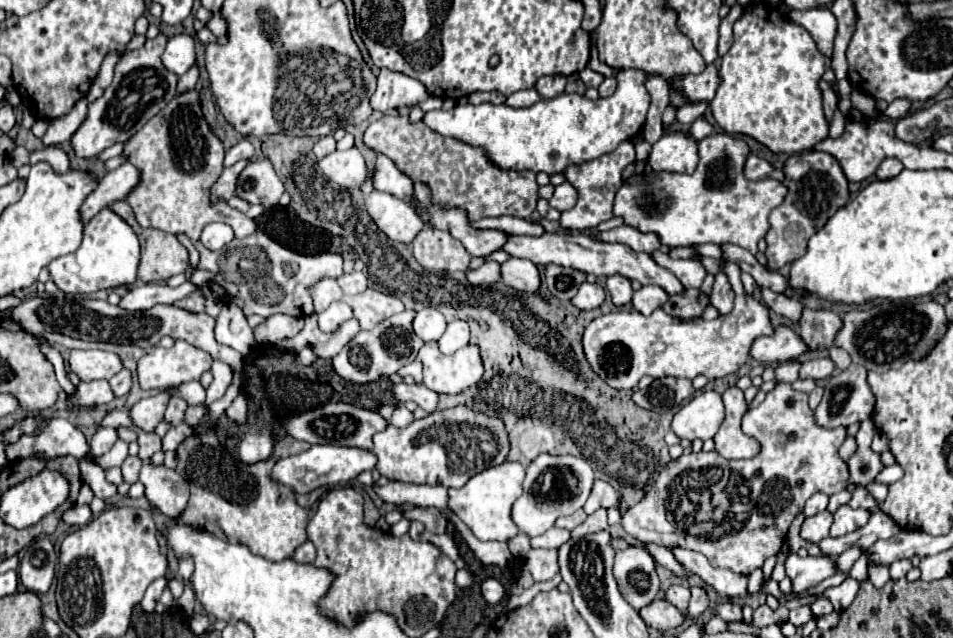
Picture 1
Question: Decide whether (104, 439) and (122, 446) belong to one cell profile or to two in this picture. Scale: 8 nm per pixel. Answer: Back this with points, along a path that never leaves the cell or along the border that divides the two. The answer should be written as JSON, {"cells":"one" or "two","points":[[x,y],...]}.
{"cells":"two","points":[[92,454],[102,456],[104,453],[107,453],[114,446],[114,443],[116,443],[116,441],[119,438]]}

